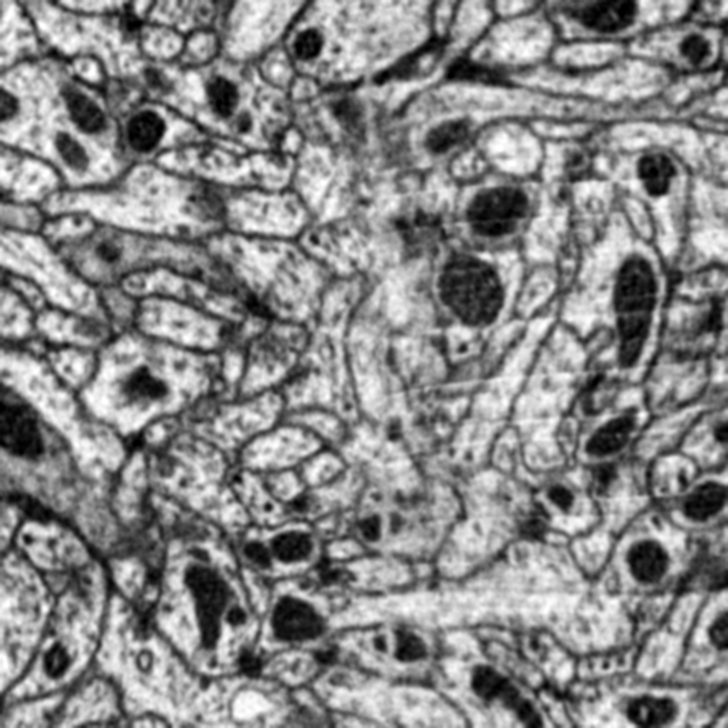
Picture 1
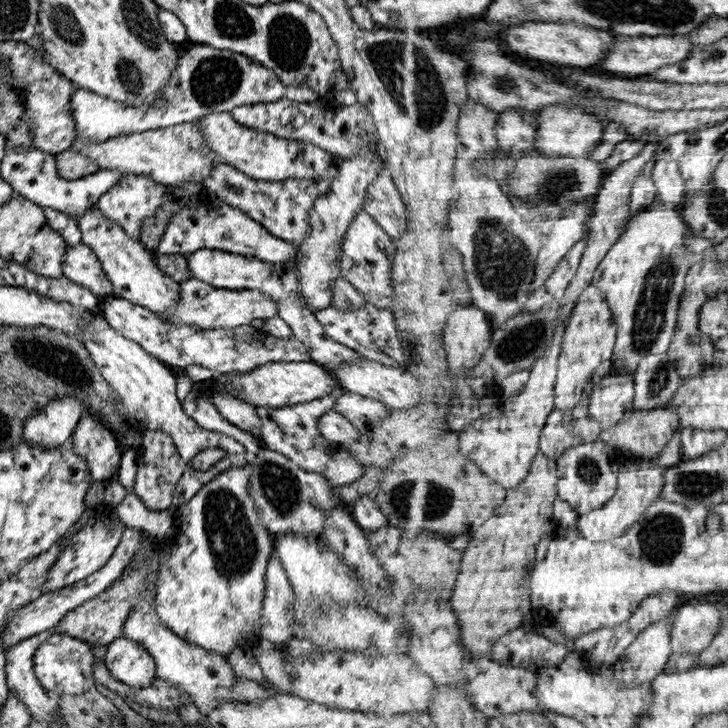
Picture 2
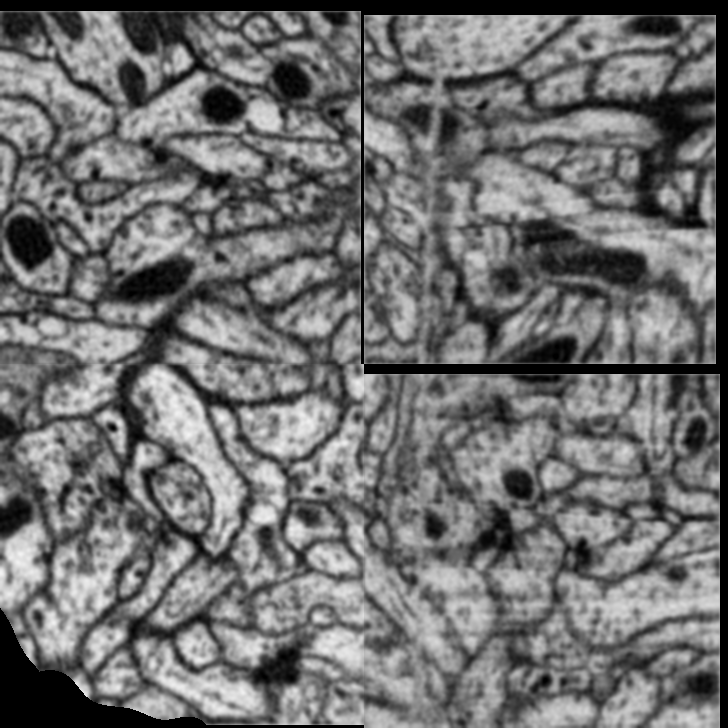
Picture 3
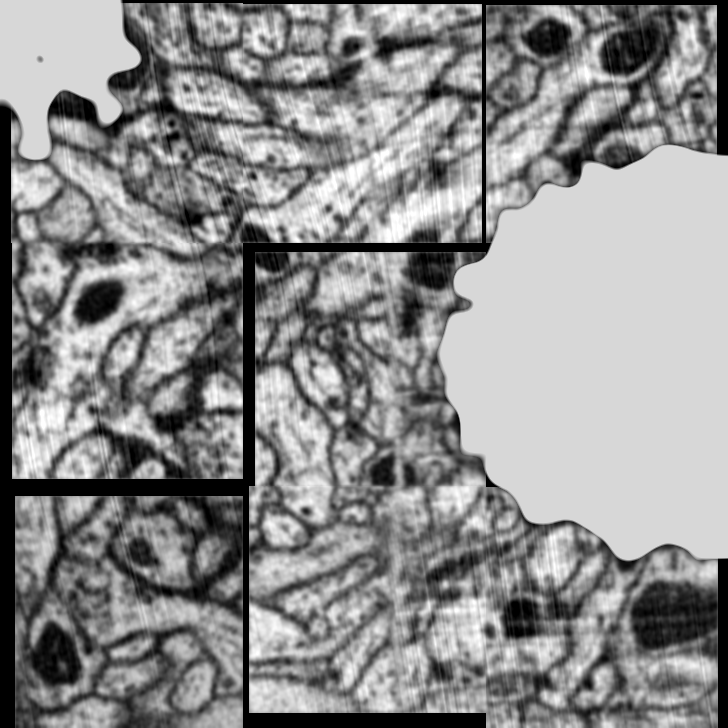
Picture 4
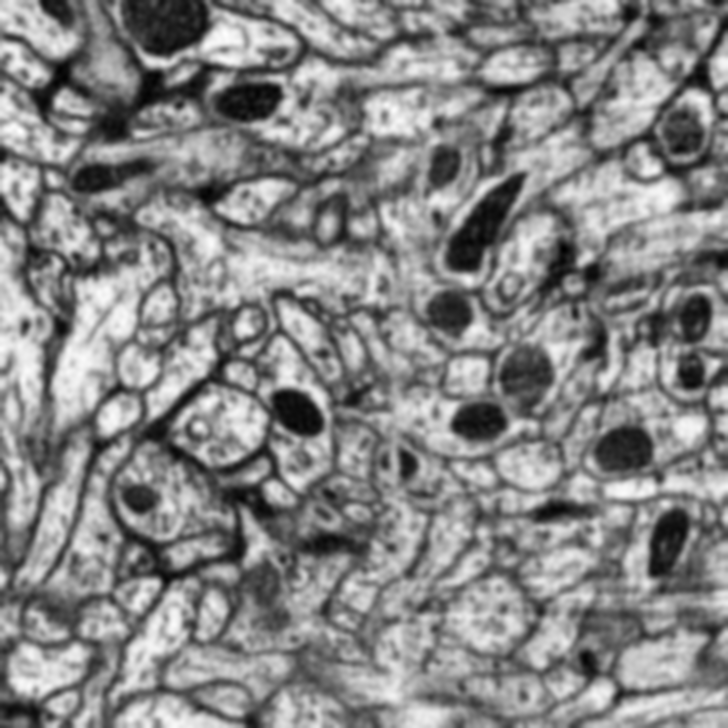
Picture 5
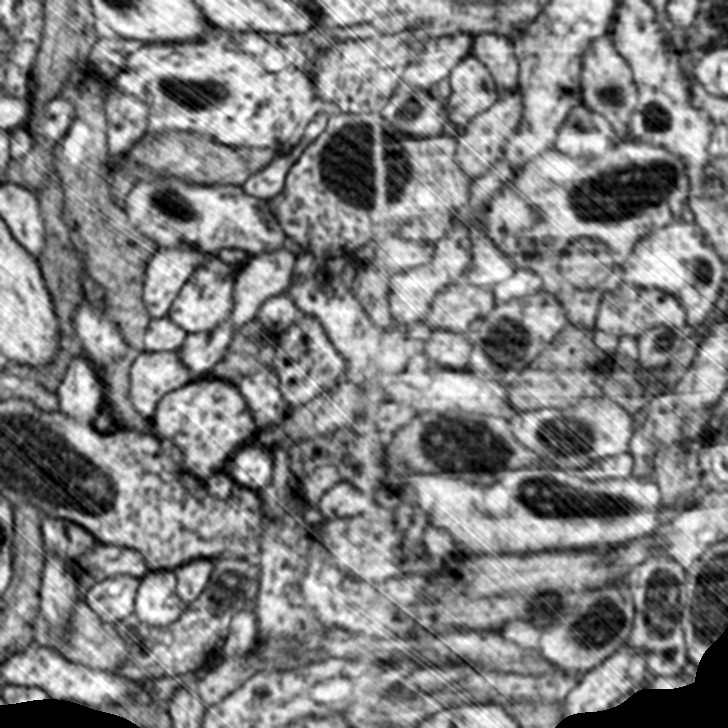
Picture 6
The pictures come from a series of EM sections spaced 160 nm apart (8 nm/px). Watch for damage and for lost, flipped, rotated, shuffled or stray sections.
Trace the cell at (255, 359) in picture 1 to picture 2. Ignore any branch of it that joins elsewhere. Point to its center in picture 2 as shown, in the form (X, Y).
(317, 263)

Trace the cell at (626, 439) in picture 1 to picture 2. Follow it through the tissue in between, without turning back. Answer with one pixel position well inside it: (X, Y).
(655, 382)

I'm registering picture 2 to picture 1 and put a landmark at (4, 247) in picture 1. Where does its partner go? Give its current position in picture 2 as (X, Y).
(52, 198)

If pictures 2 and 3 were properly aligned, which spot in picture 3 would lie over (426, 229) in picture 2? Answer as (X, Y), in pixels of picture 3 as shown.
(433, 249)

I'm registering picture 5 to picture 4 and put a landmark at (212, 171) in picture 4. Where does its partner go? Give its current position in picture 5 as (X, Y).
(247, 134)

